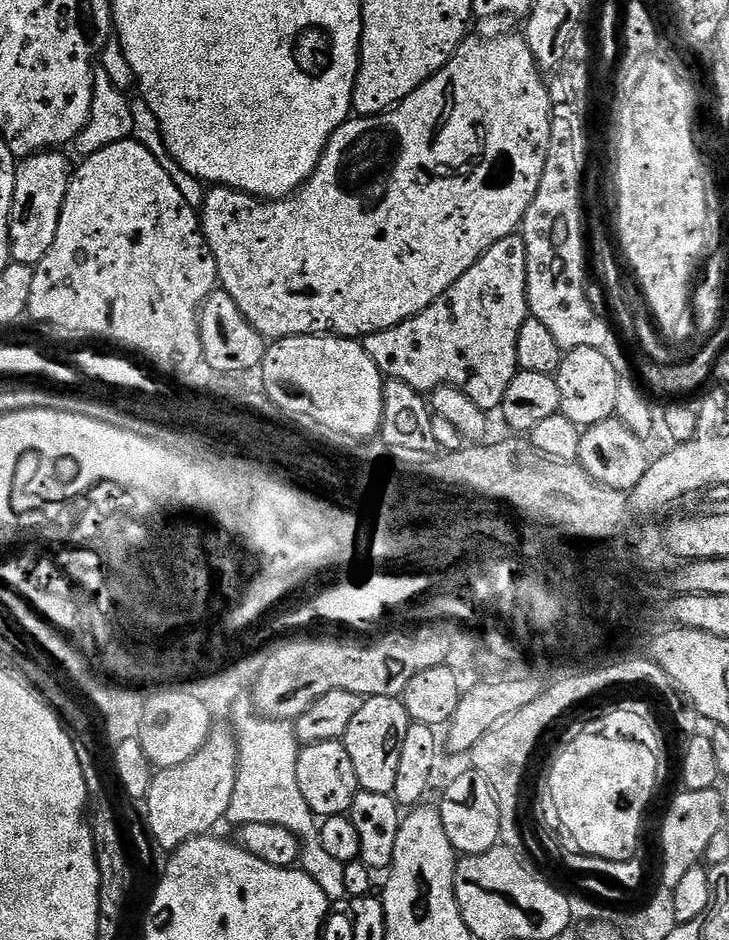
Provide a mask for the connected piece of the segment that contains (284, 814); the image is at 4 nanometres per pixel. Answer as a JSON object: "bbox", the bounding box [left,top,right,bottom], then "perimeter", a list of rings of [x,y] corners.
{"bbox":[227,694,348,901],"perimeter":[[[242,694],[236,696],[230,715],[231,722],[230,728],[236,737],[240,755],[240,766],[234,786],[234,798],[228,807],[227,823],[243,826],[250,822],[266,822],[289,828],[300,837],[304,847],[299,859],[303,871],[314,878],[314,882],[318,882],[329,901],[345,899],[348,891],[344,864],[330,858],[330,854],[320,848],[317,817],[312,815],[310,806],[306,806],[302,790],[298,790],[296,785],[296,767],[302,745],[296,738],[295,727],[289,721],[275,720],[264,715],[256,707],[256,701],[251,695]]]}

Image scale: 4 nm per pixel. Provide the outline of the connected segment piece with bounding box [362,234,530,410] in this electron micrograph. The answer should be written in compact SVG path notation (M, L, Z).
M513 234L490 246L490 250L486 250L486 254L482 254L482 258L478 258L478 262L429 308L390 330L363 337L362 343L366 354L370 354L387 379L406 382L406 386L414 386L414 390L425 394L438 388L457 388L478 407L496 410L506 398L506 390L510 390L510 382L514 382L519 369L518 330L522 330L529 319L528 254L523 235Z

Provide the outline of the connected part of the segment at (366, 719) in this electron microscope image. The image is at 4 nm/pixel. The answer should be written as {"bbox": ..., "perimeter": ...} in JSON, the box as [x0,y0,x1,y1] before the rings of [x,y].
{"bbox":[342,696,409,796],"perimeter":[[[369,696],[365,699],[362,710],[354,714],[342,742],[346,746],[346,754],[350,754],[350,762],[354,762],[354,774],[358,774],[358,782],[363,791],[392,796],[394,782],[398,779],[398,758],[402,754],[402,742],[406,742],[409,723],[403,699],[395,696]]]}

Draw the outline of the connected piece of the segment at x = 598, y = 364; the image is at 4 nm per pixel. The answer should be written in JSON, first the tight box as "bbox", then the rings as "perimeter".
{"bbox":[556,348,622,429],"perimeter":[[[575,348],[572,352],[565,352],[564,360],[560,363],[560,369],[556,372],[556,385],[560,395],[559,415],[570,418],[580,429],[594,426],[603,420],[613,419],[618,406],[618,386],[620,385],[622,374],[614,370],[614,362],[606,358],[604,351],[599,352],[593,348]]]}

